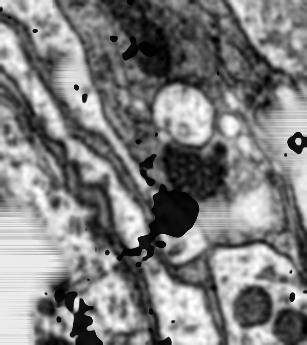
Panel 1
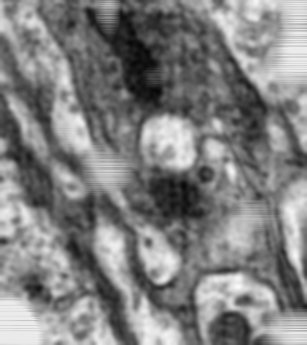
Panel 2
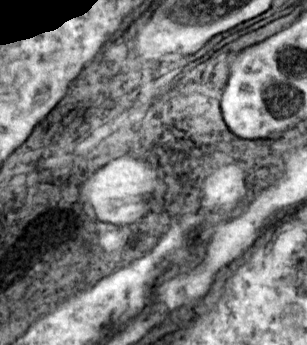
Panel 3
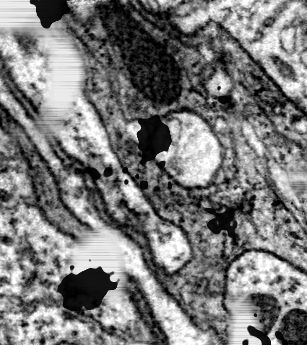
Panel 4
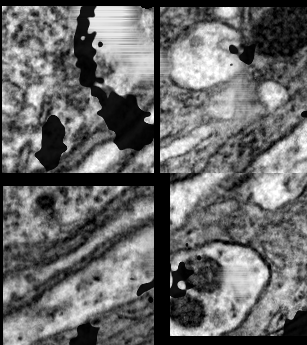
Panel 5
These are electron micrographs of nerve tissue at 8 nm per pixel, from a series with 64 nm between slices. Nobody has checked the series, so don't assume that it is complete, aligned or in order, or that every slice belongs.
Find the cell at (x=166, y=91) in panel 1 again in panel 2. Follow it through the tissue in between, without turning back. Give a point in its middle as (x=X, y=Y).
(x=171, y=136)

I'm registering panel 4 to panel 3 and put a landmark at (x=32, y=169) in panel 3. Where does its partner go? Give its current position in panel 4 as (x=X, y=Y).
(x=217, y=56)

